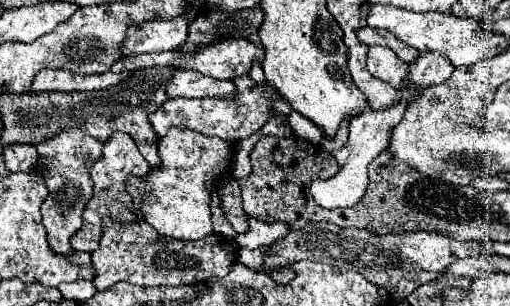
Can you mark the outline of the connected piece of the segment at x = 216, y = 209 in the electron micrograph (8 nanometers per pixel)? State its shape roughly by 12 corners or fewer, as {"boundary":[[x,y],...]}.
{"boundary":[[211,191],[213,231],[227,239],[235,239],[235,229],[219,207],[219,193]]}

